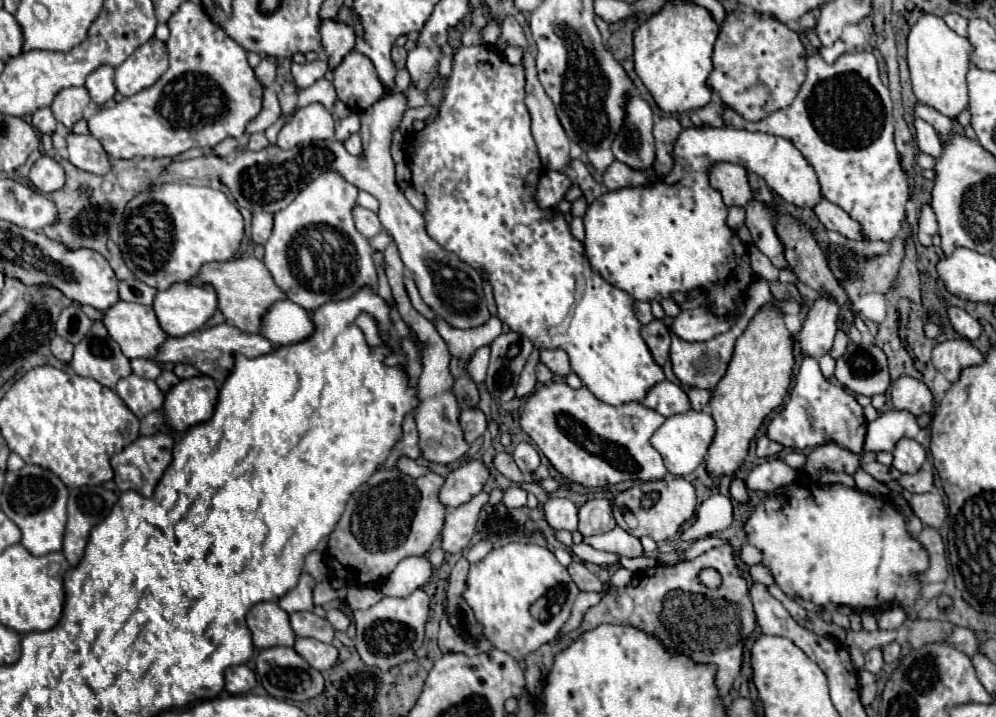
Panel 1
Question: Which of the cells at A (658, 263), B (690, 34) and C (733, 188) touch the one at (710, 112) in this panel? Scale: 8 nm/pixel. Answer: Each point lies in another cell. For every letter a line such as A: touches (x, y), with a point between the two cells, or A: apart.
A: touches (708, 126)
B: touches (701, 106)
C: apart

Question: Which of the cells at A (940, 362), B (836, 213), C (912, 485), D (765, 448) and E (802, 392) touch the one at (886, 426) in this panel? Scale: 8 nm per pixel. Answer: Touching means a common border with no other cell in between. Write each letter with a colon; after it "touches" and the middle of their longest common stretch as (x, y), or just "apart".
A: apart
B: apart
C: apart
D: apart
E: touches (865, 436)

